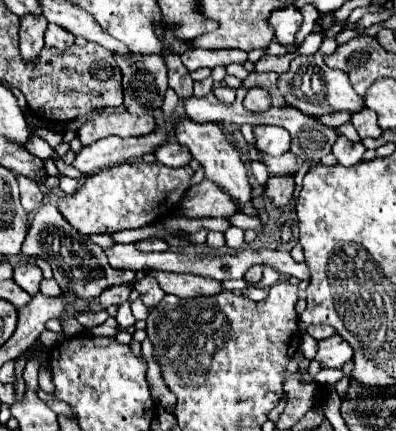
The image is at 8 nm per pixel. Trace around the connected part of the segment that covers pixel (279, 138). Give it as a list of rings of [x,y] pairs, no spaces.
[[[258,125],[254,127],[254,145],[266,155],[282,155],[290,149],[290,135],[282,127]]]

